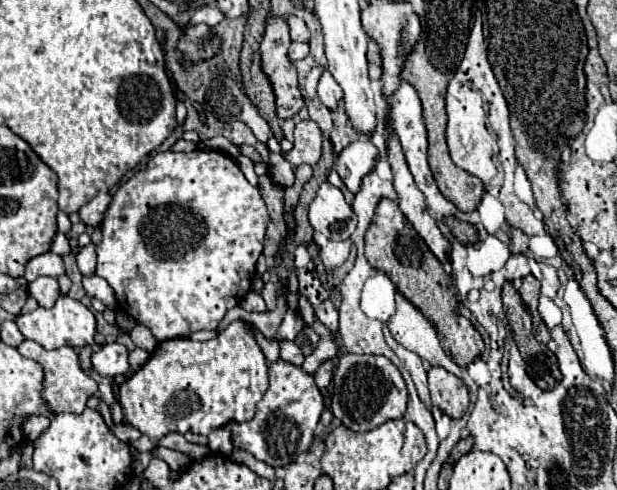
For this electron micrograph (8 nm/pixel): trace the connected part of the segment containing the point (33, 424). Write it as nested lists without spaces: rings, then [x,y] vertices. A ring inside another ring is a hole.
[[[28,416],[22,424],[22,432],[28,440],[36,440],[48,428],[48,422],[50,422],[48,416]]]

